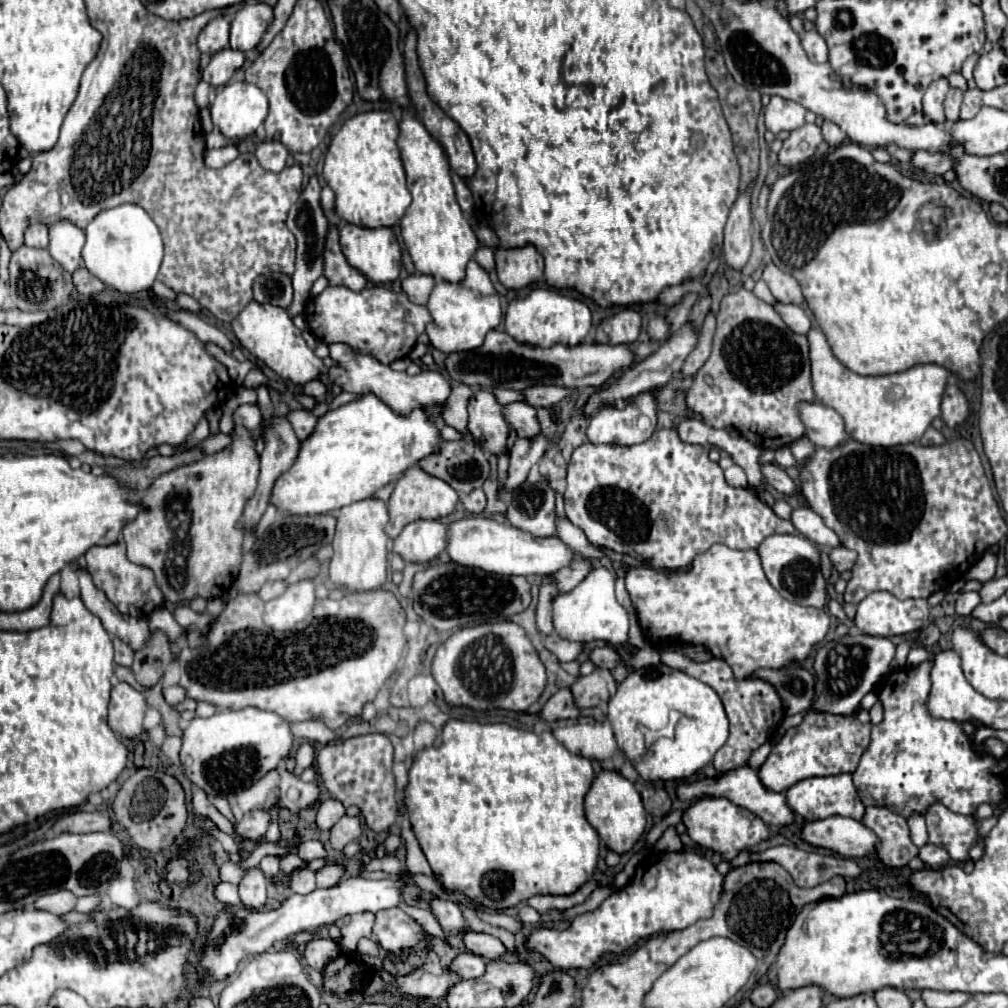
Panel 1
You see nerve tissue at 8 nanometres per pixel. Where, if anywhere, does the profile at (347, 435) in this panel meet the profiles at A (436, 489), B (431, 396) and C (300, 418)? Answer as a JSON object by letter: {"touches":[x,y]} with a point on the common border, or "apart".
{"A":{"touches":[404,471]},"B":{"touches":[397,413]},"C":{"touches":[311,431]}}

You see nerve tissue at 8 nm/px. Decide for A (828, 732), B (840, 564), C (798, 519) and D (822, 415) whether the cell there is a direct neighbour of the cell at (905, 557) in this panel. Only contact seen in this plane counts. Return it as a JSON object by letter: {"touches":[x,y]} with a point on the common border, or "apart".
{"A":"apart","B":{"touches":[852,551]},"C":{"touches":[823,521]},"D":{"touches":[835,447]}}

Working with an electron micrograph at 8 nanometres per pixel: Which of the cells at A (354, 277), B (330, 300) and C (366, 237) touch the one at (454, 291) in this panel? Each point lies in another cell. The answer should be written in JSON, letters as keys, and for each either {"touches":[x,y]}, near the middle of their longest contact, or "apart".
{"A":"apart","B":{"touches":[430,317]},"C":"apart"}

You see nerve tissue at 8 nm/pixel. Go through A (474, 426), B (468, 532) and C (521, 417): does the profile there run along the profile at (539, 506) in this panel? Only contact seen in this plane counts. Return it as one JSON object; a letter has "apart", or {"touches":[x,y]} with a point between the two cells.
{"A":"apart","B":{"touches":[528,531]},"C":"apart"}

